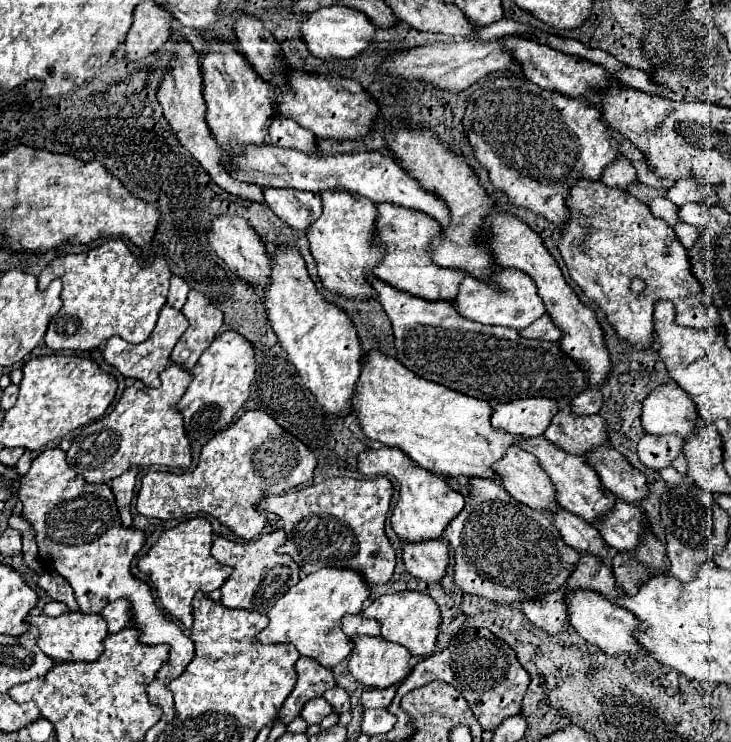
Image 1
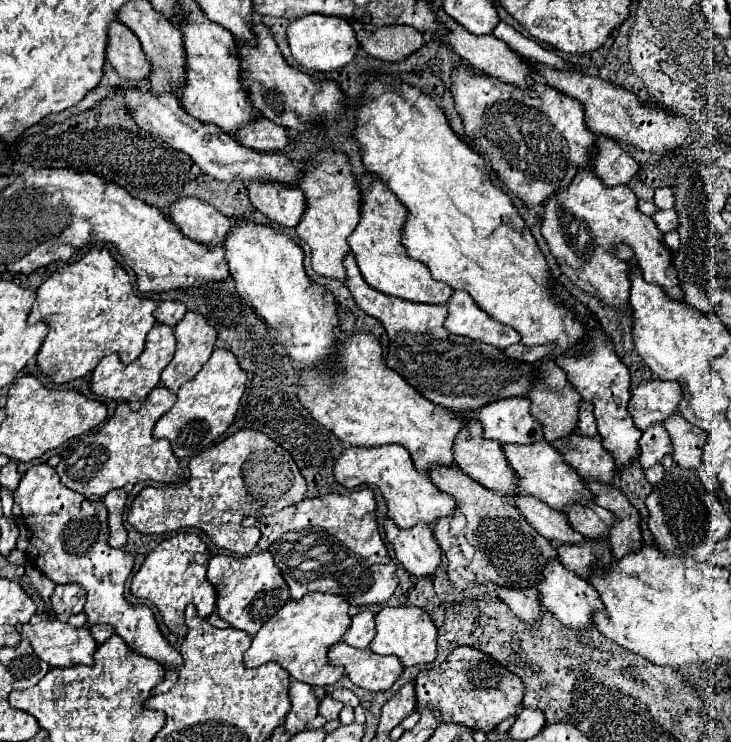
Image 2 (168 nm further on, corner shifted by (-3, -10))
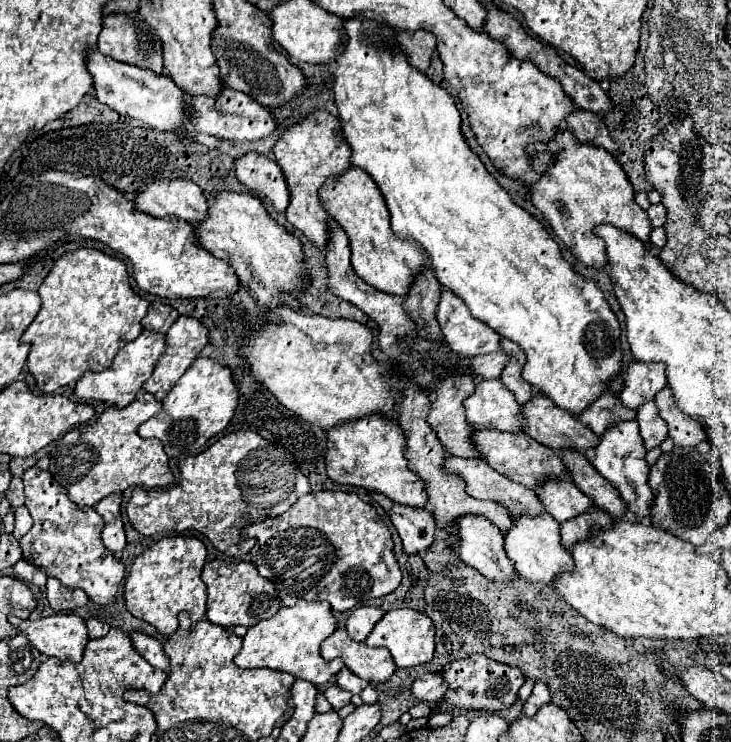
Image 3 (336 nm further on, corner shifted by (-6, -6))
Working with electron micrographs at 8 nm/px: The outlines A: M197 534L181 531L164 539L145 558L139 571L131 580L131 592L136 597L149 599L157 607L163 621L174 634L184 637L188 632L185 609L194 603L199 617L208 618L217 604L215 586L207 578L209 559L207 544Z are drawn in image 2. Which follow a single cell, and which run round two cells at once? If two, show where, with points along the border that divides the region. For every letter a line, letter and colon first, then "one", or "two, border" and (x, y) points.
A: one

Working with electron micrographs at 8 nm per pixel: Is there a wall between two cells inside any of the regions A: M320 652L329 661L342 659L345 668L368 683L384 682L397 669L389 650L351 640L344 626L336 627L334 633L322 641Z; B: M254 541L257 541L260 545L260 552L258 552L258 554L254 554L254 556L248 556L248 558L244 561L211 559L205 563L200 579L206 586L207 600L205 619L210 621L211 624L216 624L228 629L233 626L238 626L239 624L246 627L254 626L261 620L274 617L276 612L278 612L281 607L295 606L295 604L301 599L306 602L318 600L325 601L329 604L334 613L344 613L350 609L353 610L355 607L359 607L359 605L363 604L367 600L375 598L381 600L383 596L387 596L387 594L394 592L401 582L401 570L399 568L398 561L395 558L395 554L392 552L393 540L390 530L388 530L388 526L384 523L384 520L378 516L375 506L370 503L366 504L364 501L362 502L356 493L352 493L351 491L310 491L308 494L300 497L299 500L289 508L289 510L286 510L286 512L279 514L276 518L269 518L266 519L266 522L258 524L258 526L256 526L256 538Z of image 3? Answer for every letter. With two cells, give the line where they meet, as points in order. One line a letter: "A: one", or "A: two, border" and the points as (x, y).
A: one
B: two, border (246, 559), (260, 575), (273, 585), (281, 606)

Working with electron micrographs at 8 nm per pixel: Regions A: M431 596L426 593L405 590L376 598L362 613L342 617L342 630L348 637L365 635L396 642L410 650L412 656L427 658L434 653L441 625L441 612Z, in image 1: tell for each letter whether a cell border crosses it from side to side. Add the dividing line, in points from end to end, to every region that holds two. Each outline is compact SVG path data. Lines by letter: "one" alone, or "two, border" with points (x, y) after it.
A: two, border (361, 613), (366, 617), (373, 618), (379, 624), (380, 634)

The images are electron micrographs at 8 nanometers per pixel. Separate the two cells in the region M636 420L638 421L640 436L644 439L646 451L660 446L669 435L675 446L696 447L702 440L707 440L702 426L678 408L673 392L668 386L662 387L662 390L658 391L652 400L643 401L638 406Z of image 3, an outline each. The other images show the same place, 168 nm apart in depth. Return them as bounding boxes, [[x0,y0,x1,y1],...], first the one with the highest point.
[[653,387,707,447],[636,399,669,451]]

